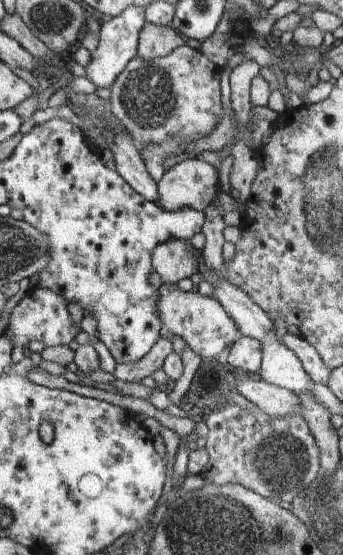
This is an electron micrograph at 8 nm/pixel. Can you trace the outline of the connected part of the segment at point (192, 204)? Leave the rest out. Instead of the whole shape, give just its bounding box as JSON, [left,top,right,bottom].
[157,158,220,211]

